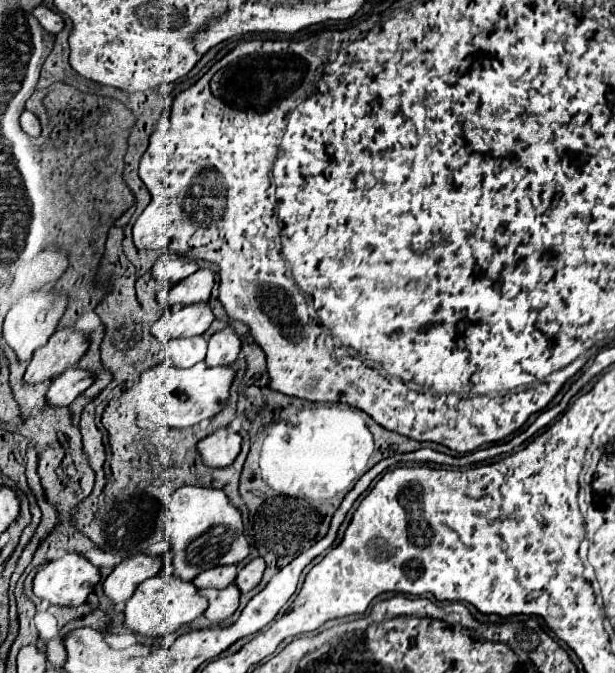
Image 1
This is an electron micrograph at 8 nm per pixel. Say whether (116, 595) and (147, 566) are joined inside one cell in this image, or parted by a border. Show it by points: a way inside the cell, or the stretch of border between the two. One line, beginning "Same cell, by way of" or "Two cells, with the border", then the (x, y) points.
Same cell, by way of (125, 587)

